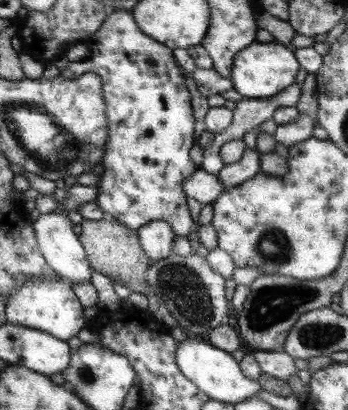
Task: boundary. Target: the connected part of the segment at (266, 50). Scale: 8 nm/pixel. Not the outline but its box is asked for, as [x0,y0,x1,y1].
[230,42,300,99]

